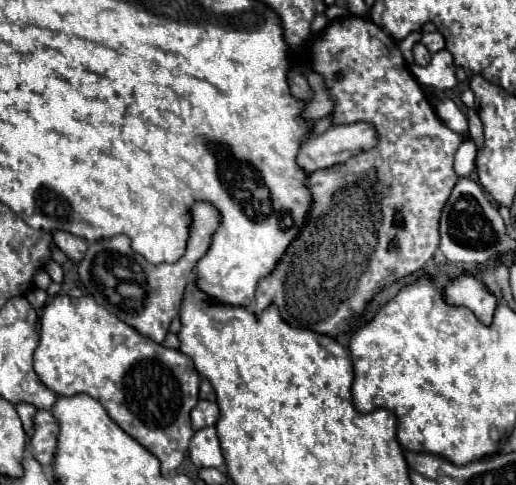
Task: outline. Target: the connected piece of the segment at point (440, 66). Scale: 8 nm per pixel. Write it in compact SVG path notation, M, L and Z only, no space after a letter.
M447 49L437 51L427 67L411 65L411 73L413 73L413 77L415 77L421 85L425 85L425 87L451 89L451 87L455 87L455 83L457 83L453 55L451 55Z

